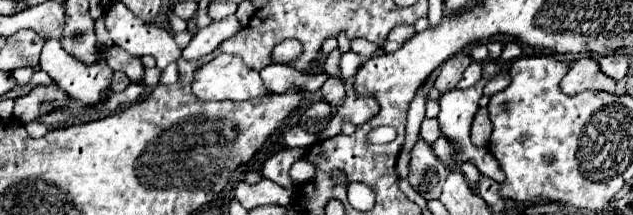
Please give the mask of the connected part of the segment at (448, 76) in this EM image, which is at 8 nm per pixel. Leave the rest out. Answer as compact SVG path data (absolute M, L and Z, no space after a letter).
M459 53L459 55L453 55L451 59L447 59L433 83L433 87L439 91L439 93L447 93L451 89L457 87L463 71L469 67L471 63L471 57L465 55L465 53Z

